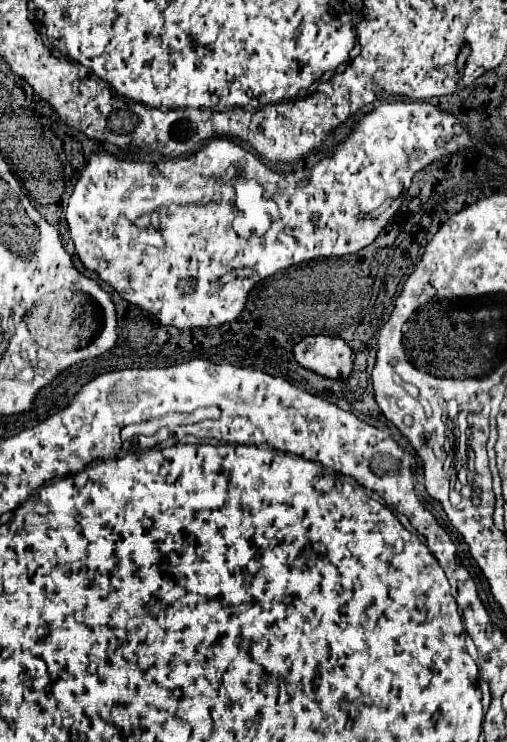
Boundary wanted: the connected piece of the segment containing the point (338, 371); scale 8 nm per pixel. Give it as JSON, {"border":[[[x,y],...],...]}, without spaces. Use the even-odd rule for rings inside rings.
{"border":[[[304,337],[294,347],[294,357],[302,367],[322,377],[348,381],[352,373],[352,349],[340,337]]]}

